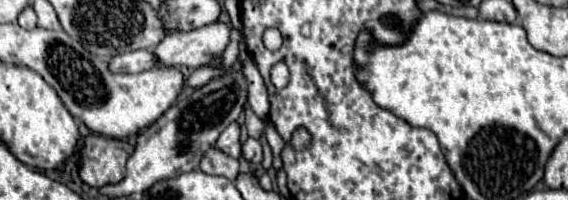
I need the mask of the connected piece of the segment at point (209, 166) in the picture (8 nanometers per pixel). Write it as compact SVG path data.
M210 147L202 161L200 161L200 169L208 175L220 175L220 177L226 177L230 181L234 181L240 173L238 169L238 159L222 153L218 147Z

